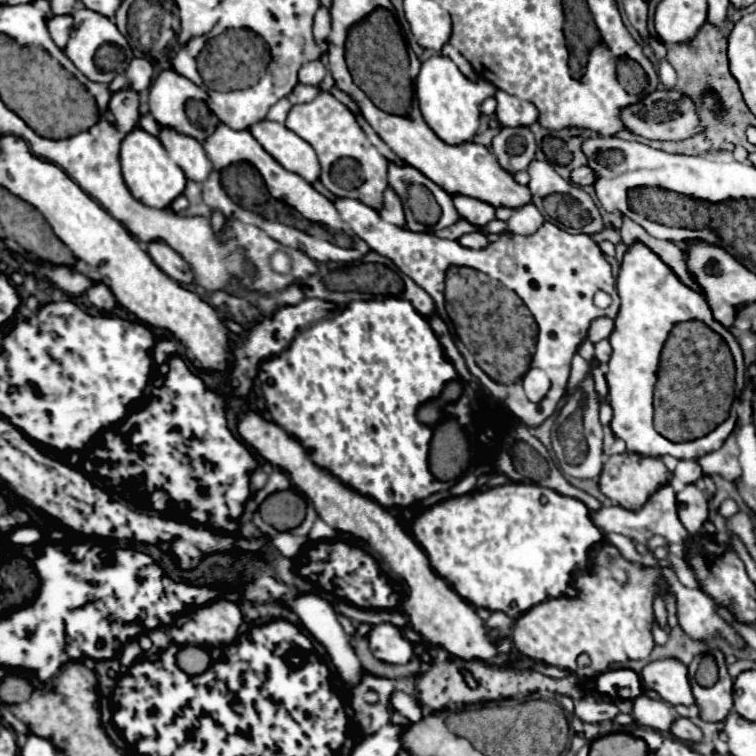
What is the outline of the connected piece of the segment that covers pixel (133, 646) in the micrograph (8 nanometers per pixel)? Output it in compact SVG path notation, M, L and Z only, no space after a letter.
M138 640L128 642L128 646L124 646L124 650L122 650L122 658L120 658L122 666L132 666L132 662L136 662L136 660L142 656L142 652L144 652L144 650L140 648Z

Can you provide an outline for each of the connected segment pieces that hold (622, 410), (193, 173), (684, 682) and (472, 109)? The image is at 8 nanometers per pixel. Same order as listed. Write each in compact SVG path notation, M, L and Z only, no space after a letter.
M634 242L628 252L624 254L620 272L616 278L616 289L620 294L620 312L614 320L614 332L610 334L612 344L612 358L608 362L608 402L614 410L614 418L610 422L614 436L622 438L628 446L628 450L646 454L646 456L660 456L670 454L674 458L700 458L708 452L718 450L726 438L734 432L736 414L732 412L728 420L724 420L716 430L710 434L692 440L692 442L670 442L662 434L656 432L653 424L653 395L654 384L656 384L656 372L658 372L658 358L660 350L666 342L668 332L674 328L674 324L684 320L700 320L714 332L718 332L726 344L730 346L730 352L735 363L735 388L741 393L745 387L745 364L744 357L738 342L734 336L712 318L712 310L706 302L706 298L686 284L680 282L680 278L668 268L656 252L652 252L646 244Z
M160 128L158 140L170 154L170 158L184 170L188 180L204 182L208 176L208 158L204 158L204 148L192 136L180 134L172 128Z
M666 658L644 666L640 678L646 688L656 690L670 704L696 706L692 686L688 680L688 668L676 658Z
M432 56L426 62L422 62L422 68L416 80L416 98L418 98L420 112L426 124L446 144L462 144L474 138L478 130L478 120L480 120L480 104L488 96L494 96L494 92L496 92L496 86L492 86L486 80L470 82L458 70L458 66L446 56Z

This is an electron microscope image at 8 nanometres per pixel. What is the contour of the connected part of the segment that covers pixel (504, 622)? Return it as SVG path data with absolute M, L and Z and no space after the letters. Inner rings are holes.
M492 612L490 618L486 620L486 628L488 630L498 630L502 636L510 634L510 616L506 616L504 612Z

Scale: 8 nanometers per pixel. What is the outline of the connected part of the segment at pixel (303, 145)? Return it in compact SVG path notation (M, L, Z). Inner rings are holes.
M268 118L256 122L250 132L264 146L264 150L268 150L268 154L272 154L272 158L276 158L286 170L300 174L310 184L318 178L320 164L316 152L296 132Z

